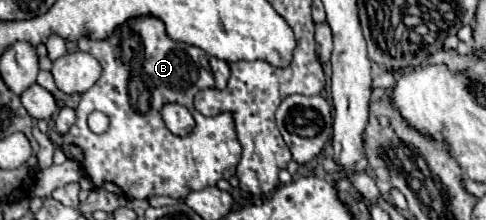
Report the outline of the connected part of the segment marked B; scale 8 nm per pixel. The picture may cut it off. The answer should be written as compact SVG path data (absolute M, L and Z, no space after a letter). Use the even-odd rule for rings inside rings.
M156 17L132 19L132 21L124 23L122 27L118 27L118 29L114 31L114 35L112 35L110 39L104 39L104 41L80 39L80 41L78 41L78 47L80 47L82 51L88 51L90 55L94 55L94 57L100 61L100 65L102 65L102 77L82 95L82 101L80 101L80 105L78 105L78 109L76 109L78 121L68 129L68 133L64 133L64 135L50 133L48 137L50 137L50 141L52 141L56 147L62 147L62 145L76 145L76 147L82 149L82 153L84 153L84 159L82 159L84 175L92 181L92 185L94 185L96 189L108 189L108 191L112 191L112 193L116 193L116 195L122 195L122 197L126 197L126 199L148 199L148 197L152 197L152 195L186 197L190 191L198 191L198 189L204 189L204 187L212 187L212 185L216 185L216 181L218 181L220 177L222 177L222 179L230 179L230 177L236 173L236 165L238 165L238 161L240 161L240 157L242 157L242 147L240 147L240 141L238 141L238 137L236 137L232 113L220 113L220 115L214 115L214 117L206 117L206 115L202 115L202 113L198 113L198 111L194 109L194 95L196 95L198 91L202 91L202 89L214 89L214 87L216 87L216 85L214 85L212 71L210 71L210 65L208 65L208 55L206 55L202 49L198 49L198 47L194 47L194 45L186 45L186 43L180 43L180 41L170 39L170 37L166 35L164 23L162 23L160 19L156 19ZM166 103L178 103L178 105L186 107L186 109L192 113L196 125L194 125L194 129L192 129L190 135L178 137L178 135L172 135L172 133L168 131L168 127L166 127L164 121L162 121L162 113L160 113ZM92 111L102 111L102 113L106 113L106 115L110 117L110 127L108 127L102 135L96 135L96 133L92 133L92 131L88 129L86 119L88 119L88 115L90 115Z

